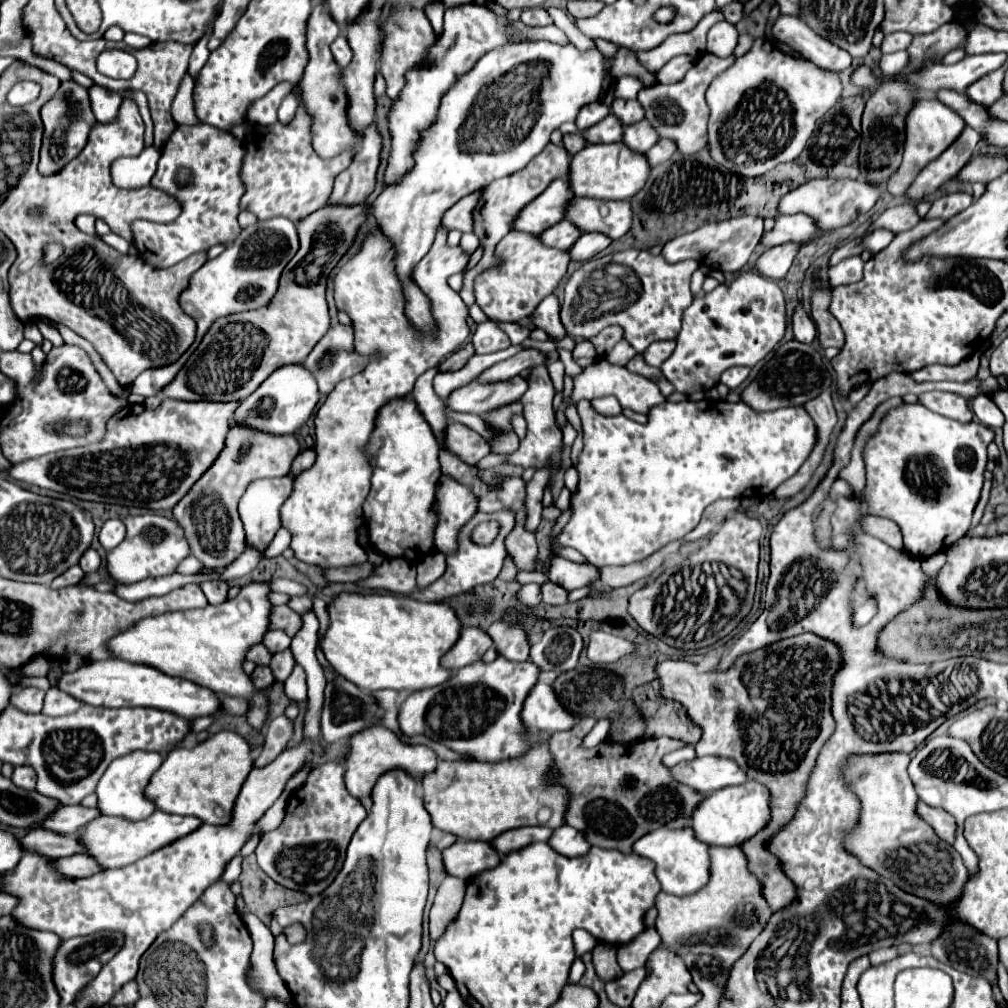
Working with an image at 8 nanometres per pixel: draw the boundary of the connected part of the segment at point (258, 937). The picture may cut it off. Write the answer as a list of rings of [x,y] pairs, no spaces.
[[[243,913],[243,921],[251,933],[253,939],[253,955],[251,955],[251,965],[253,965],[253,987],[259,989],[261,993],[265,993],[267,997],[281,997],[285,1003],[289,1003],[289,989],[285,987],[283,979],[279,977],[275,963],[273,963],[273,947],[275,947],[275,939],[269,931],[269,927],[265,927],[261,923],[261,919],[257,919],[257,915],[253,913]]]

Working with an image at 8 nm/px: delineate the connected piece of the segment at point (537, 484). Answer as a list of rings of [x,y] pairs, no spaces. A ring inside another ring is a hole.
[[[541,469],[541,471],[537,471],[535,475],[533,475],[533,479],[527,483],[527,487],[525,487],[525,491],[527,491],[527,495],[525,495],[525,511],[527,511],[527,531],[535,531],[537,529],[537,525],[539,525],[539,521],[541,521],[541,511],[543,511],[543,503],[541,503],[541,499],[543,499],[543,489],[545,489],[545,485],[547,485],[547,481],[549,481],[549,475],[547,475],[549,471],[545,469]]]

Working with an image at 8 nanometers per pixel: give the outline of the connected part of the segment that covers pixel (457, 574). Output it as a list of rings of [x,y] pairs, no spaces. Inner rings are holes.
[[[497,511],[497,513],[477,513],[463,529],[461,529],[461,539],[459,539],[459,551],[453,553],[453,555],[447,555],[447,571],[443,573],[443,577],[439,577],[435,583],[431,583],[429,587],[415,587],[415,591],[409,595],[411,599],[415,601],[423,601],[423,603],[441,603],[449,597],[455,597],[455,595],[461,595],[461,593],[467,593],[471,591],[473,587],[477,585],[483,585],[483,583],[491,583],[501,567],[503,567],[503,559],[507,555],[505,551],[505,545],[503,545],[503,539],[505,535],[513,529],[515,525],[515,515],[511,511]],[[483,521],[497,521],[501,525],[501,533],[495,537],[493,543],[489,545],[477,545],[473,543],[471,539],[471,533],[473,529],[483,523]]]

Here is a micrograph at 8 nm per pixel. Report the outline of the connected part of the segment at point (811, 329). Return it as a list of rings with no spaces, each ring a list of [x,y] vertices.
[[[801,305],[797,307],[797,311],[793,315],[793,333],[795,333],[795,339],[803,341],[803,343],[813,343],[813,339],[817,335],[813,321],[809,319],[809,315],[805,313],[805,309]]]

